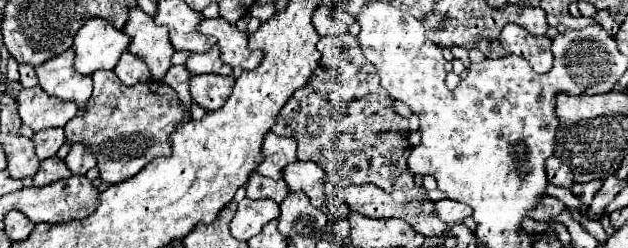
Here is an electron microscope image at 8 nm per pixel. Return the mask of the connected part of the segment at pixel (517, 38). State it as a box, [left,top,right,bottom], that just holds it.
[500,25,552,73]

